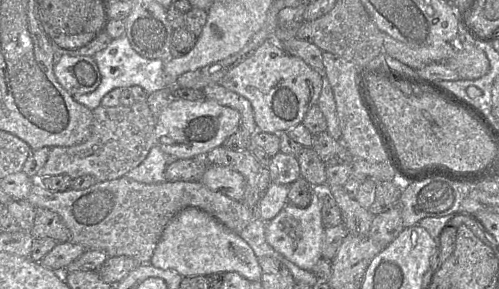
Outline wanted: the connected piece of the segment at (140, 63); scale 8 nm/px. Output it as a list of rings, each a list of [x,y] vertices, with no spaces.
[[[126,35],[112,39],[106,48],[94,54],[93,59],[101,74],[100,85],[90,93],[72,96],[76,102],[92,111],[100,105],[103,96],[114,88],[140,86],[148,95],[165,88],[165,62],[160,59],[147,59],[140,56],[130,45]]]

